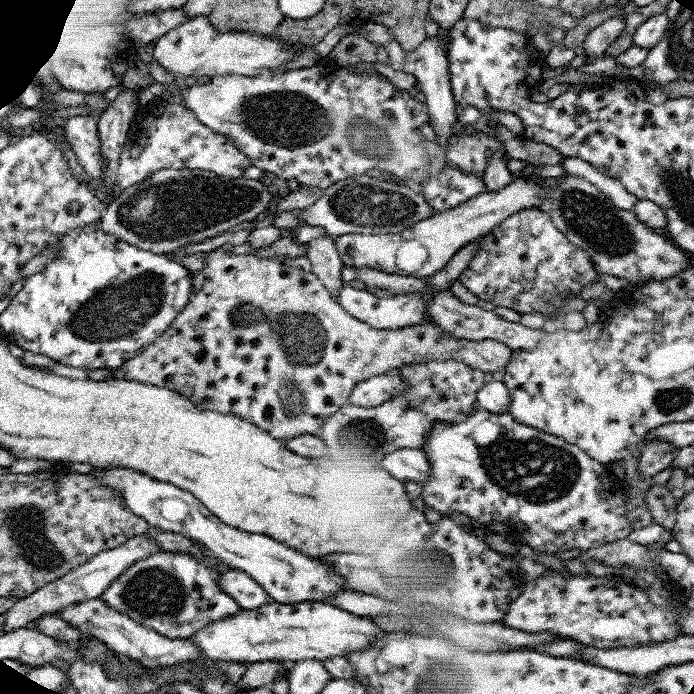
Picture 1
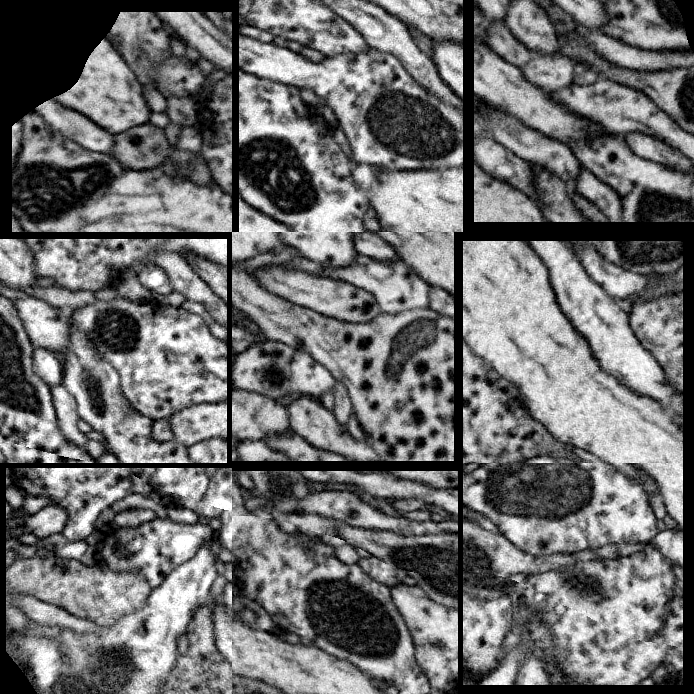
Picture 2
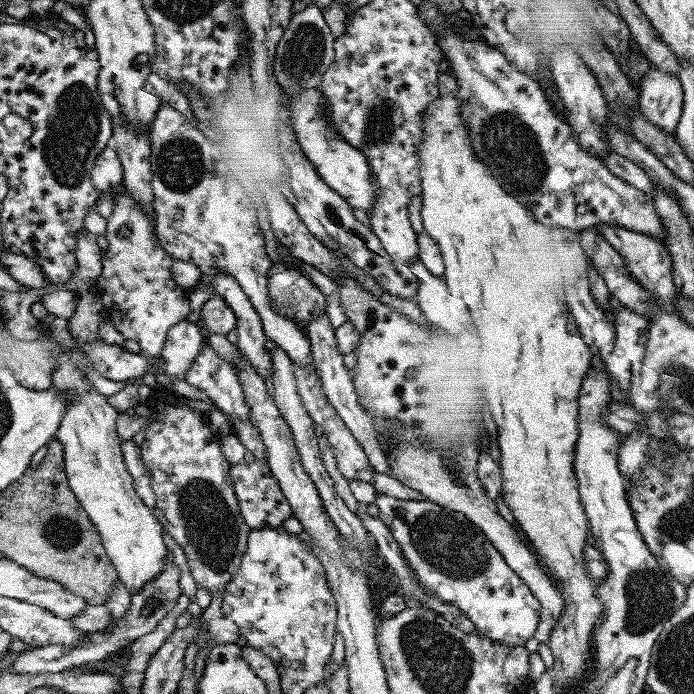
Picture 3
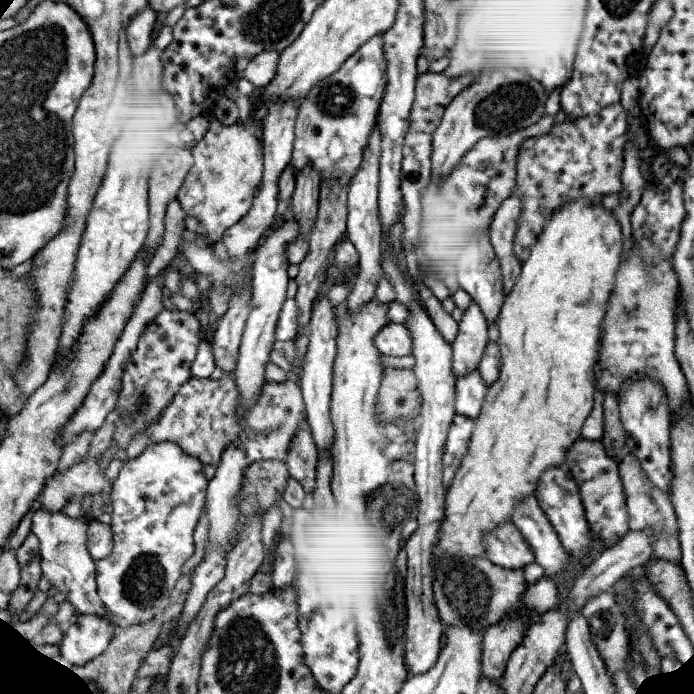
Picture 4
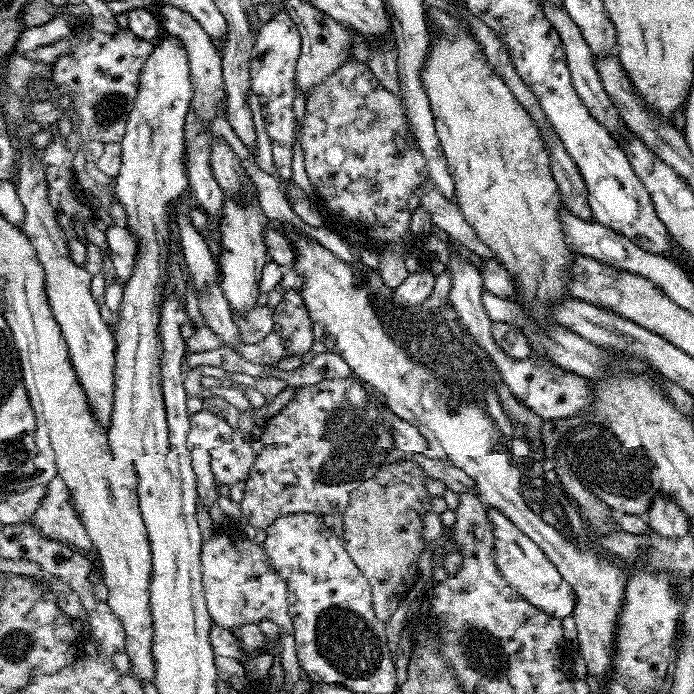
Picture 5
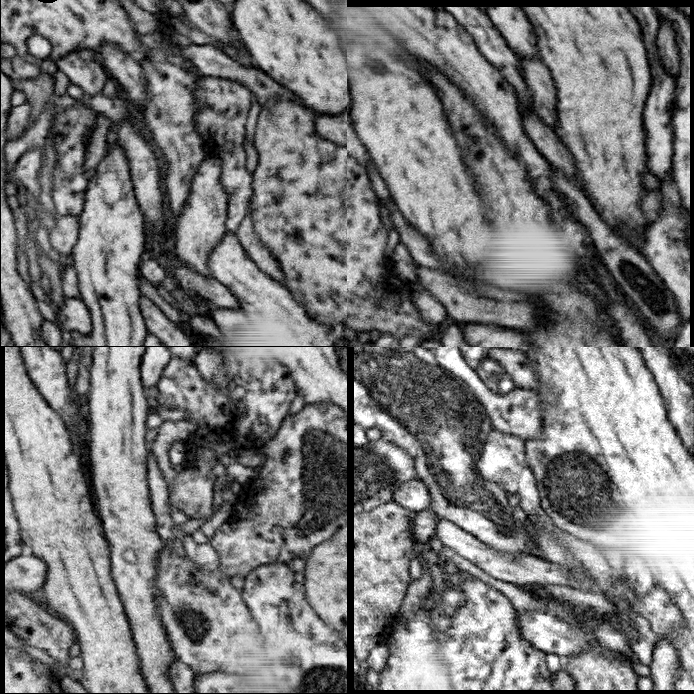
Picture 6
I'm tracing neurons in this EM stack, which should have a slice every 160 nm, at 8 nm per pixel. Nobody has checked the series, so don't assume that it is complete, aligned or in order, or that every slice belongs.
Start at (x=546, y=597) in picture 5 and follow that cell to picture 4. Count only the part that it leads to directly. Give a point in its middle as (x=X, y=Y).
(x=325, y=617)

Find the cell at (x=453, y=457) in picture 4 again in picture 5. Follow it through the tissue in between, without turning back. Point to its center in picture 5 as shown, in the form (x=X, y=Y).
(x=511, y=341)

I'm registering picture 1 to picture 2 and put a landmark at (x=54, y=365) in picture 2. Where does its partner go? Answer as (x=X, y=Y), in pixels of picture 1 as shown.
(x=622, y=210)

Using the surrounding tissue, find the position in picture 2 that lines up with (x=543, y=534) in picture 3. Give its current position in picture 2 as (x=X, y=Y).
(x=614, y=445)

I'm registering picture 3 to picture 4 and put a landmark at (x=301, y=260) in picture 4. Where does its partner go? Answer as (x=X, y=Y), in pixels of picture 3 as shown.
(x=249, y=312)

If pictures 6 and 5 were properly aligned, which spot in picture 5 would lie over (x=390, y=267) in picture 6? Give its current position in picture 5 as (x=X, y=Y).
(x=435, y=217)

